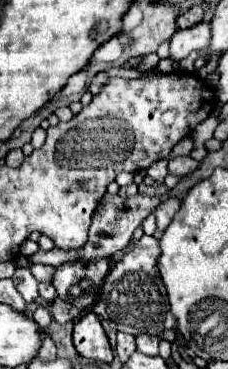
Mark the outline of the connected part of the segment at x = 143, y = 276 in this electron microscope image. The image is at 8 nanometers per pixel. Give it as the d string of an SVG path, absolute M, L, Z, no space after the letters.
M142 236L130 252L122 256L120 262L116 262L106 276L102 290L100 290L100 300L96 306L96 312L104 316L104 304L106 304L106 314L108 322L118 330L118 332L128 332L128 334L152 334L158 336L164 330L174 330L176 328L176 318L170 312L170 304L166 298L166 288L160 280L158 274L158 262L160 258L160 246L154 236Z

